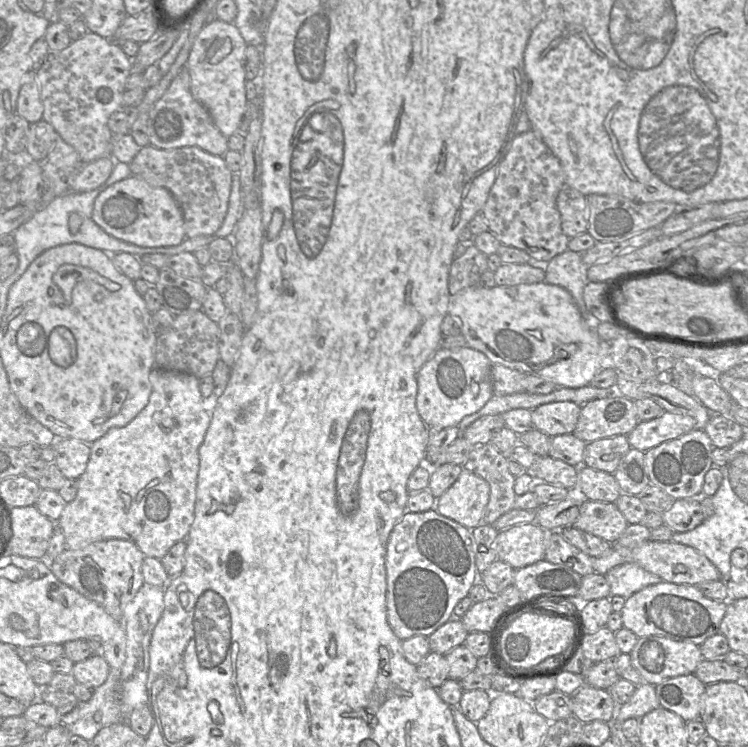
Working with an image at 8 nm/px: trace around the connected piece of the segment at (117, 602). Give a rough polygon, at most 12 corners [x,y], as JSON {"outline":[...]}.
{"outline":[[111,538],[49,560],[64,584],[120,620],[145,555]]}

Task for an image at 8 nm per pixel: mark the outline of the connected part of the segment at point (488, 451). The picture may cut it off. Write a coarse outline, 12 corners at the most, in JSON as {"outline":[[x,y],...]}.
{"outline":[[491,443],[475,446],[462,466],[490,487],[480,524],[514,508],[516,477]]}

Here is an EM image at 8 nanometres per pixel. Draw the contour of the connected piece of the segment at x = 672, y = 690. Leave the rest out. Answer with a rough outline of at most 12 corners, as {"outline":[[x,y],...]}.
{"outline":[[695,674],[662,681],[661,707],[700,719],[706,687]]}

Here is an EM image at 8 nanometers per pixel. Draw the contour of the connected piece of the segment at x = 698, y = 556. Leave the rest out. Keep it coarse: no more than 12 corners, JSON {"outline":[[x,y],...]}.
{"outline":[[648,540],[612,544],[592,558],[605,575],[636,563],[665,582],[697,586],[721,579],[694,548]]}

